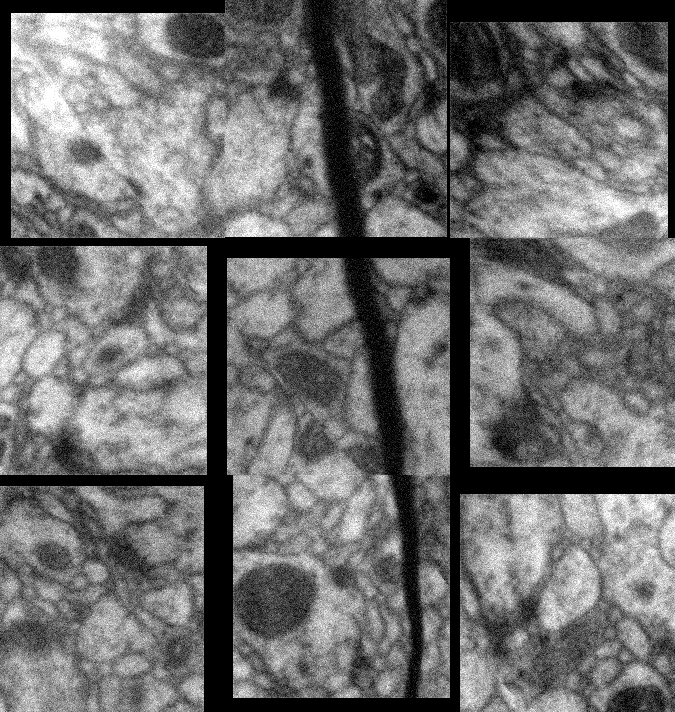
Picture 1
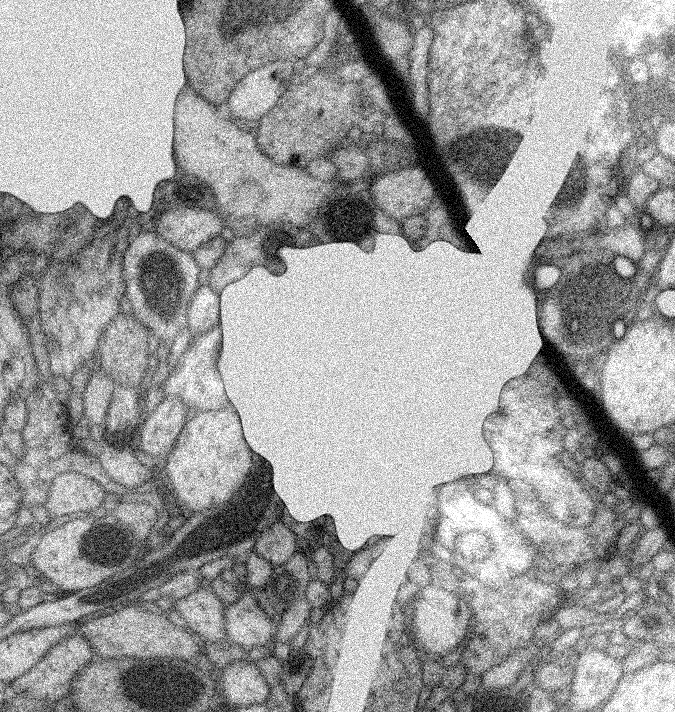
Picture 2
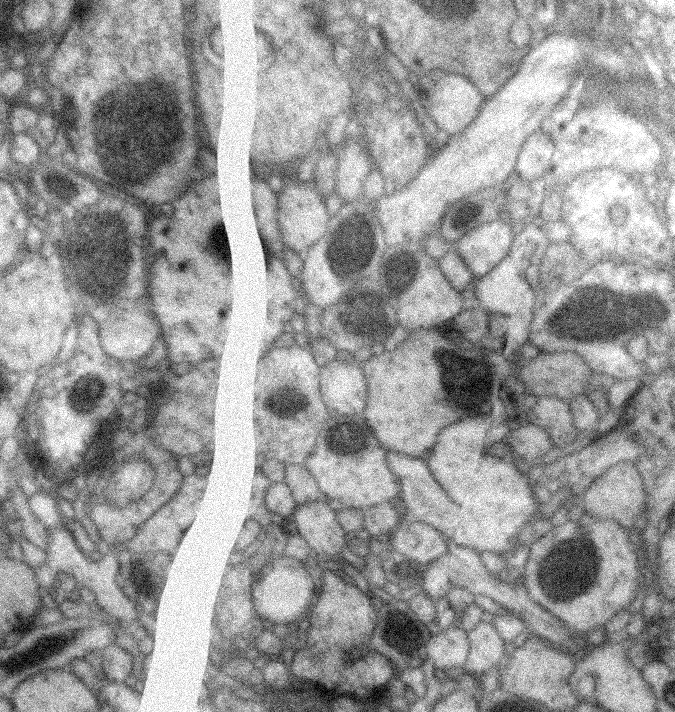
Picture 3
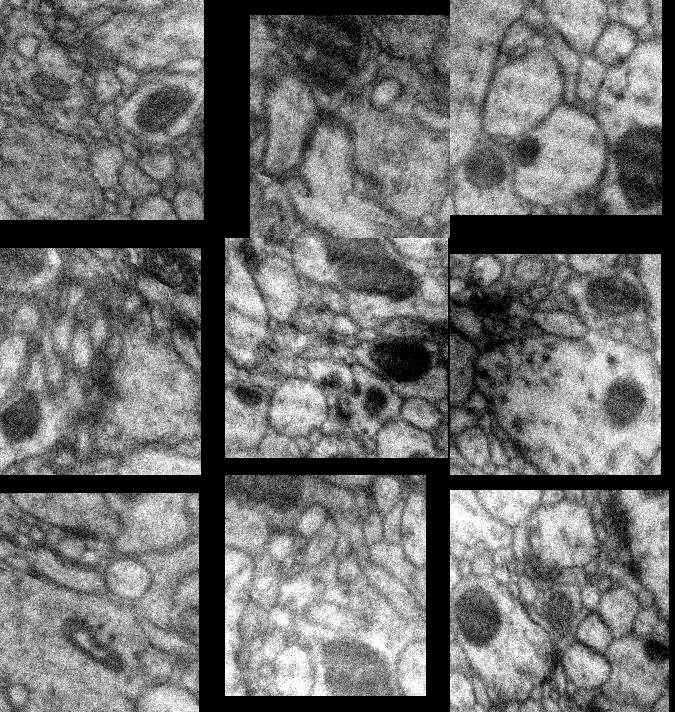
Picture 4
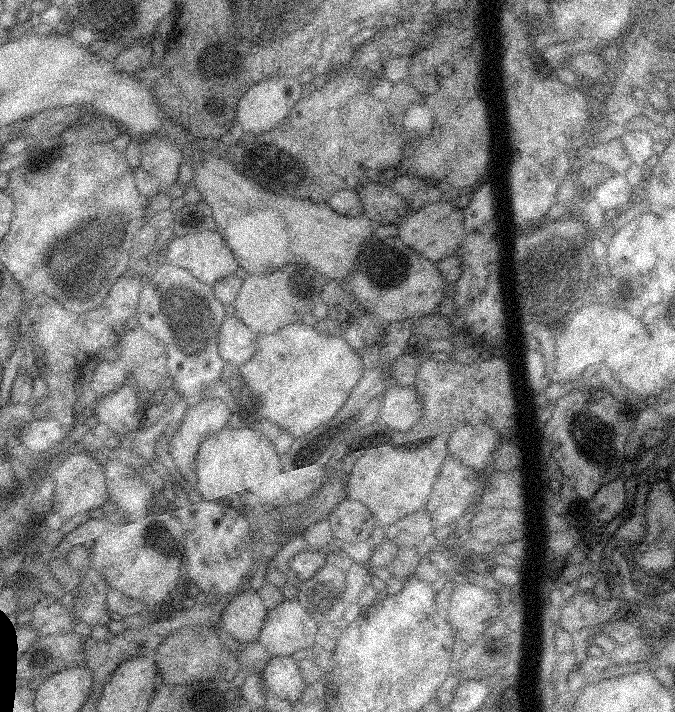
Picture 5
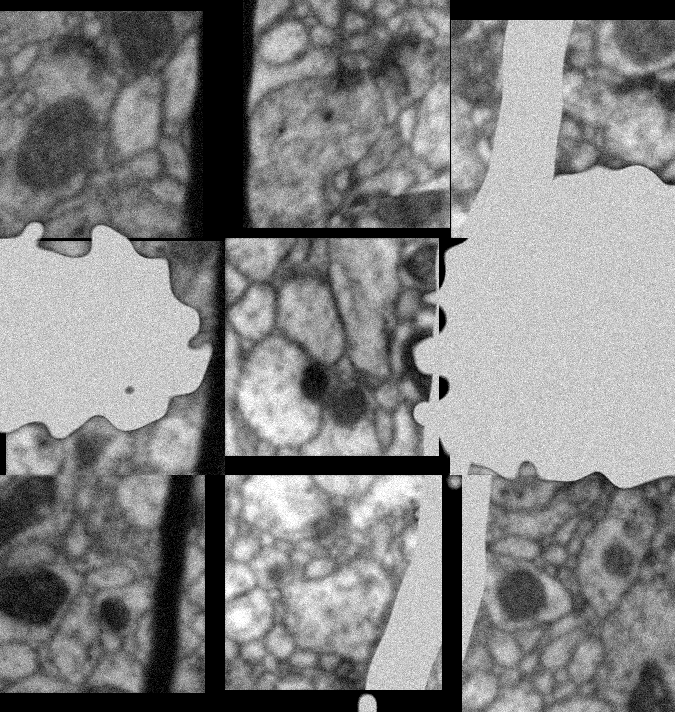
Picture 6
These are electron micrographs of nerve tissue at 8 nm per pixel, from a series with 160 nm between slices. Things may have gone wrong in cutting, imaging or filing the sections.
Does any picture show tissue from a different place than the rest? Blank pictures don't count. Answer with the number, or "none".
none

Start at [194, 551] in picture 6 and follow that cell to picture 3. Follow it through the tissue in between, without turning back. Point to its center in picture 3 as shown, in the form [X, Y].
[485, 648]

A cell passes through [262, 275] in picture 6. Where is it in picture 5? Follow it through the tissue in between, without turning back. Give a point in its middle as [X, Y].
[268, 303]

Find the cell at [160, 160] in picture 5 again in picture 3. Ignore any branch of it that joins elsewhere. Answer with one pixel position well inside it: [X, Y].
[532, 159]

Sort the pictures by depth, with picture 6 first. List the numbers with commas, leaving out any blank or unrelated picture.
6, 4, 1, 5, 2, 3

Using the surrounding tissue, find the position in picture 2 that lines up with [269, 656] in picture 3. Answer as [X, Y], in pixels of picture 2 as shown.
[445, 694]

